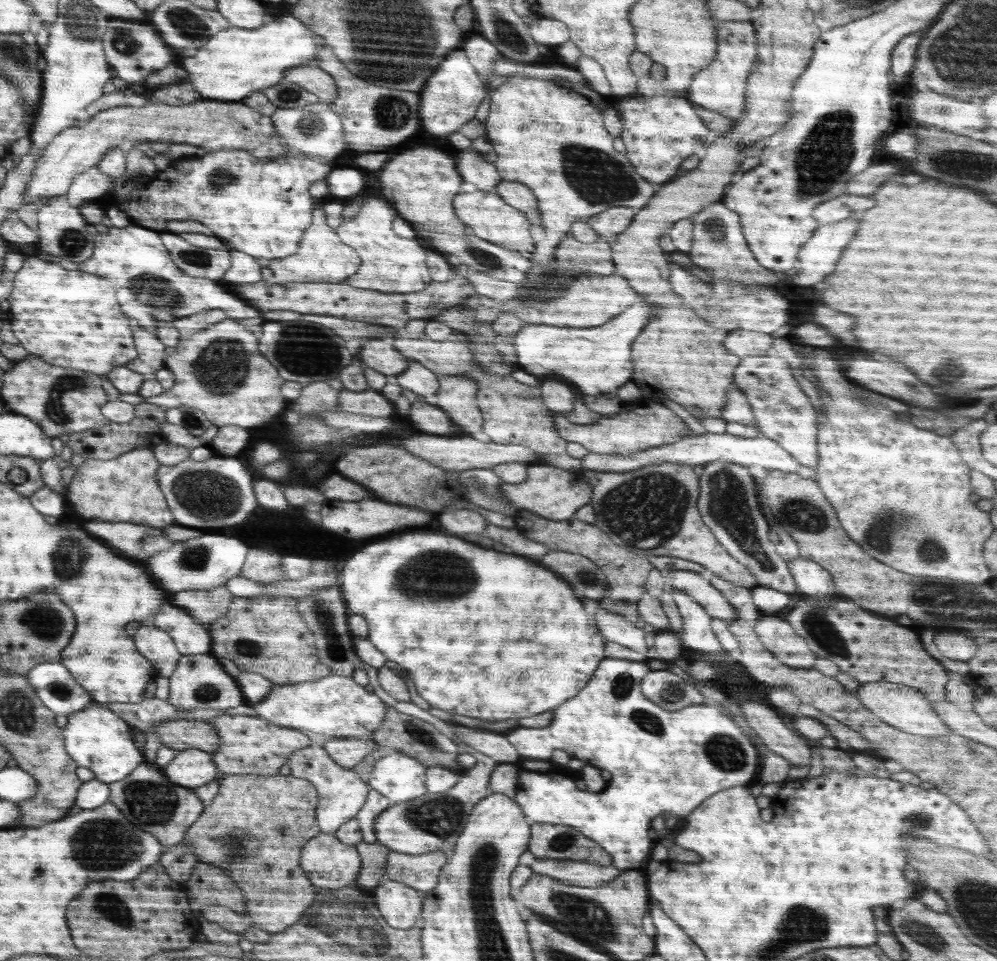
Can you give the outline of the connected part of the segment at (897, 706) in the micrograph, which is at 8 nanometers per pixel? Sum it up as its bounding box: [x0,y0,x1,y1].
[854,681,951,737]

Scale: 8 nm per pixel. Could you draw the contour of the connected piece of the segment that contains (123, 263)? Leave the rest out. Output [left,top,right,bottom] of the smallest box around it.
[79,228,260,328]

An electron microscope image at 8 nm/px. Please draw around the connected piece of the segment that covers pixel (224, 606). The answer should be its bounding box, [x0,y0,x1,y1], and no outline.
[169,584,233,626]

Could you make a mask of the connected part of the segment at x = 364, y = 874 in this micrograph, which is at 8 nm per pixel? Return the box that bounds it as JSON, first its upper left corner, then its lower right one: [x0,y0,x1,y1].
[354,841,392,892]

